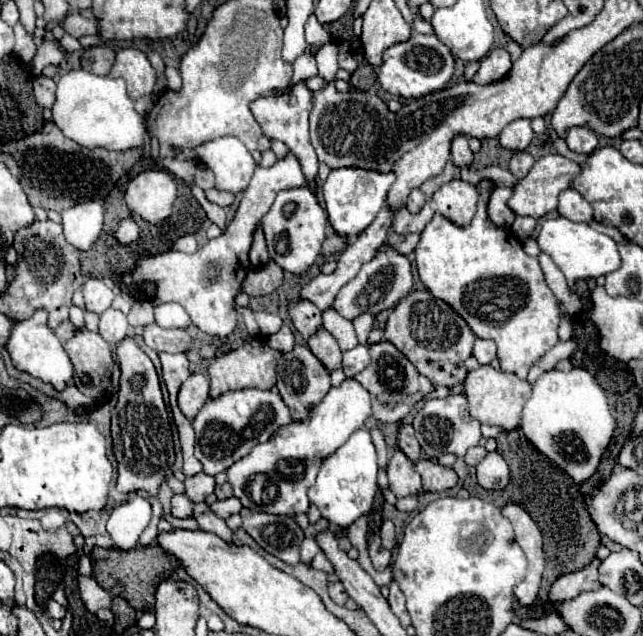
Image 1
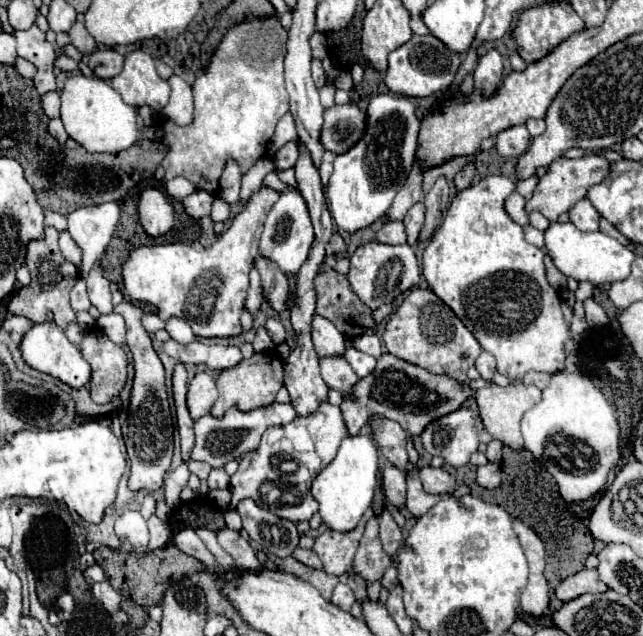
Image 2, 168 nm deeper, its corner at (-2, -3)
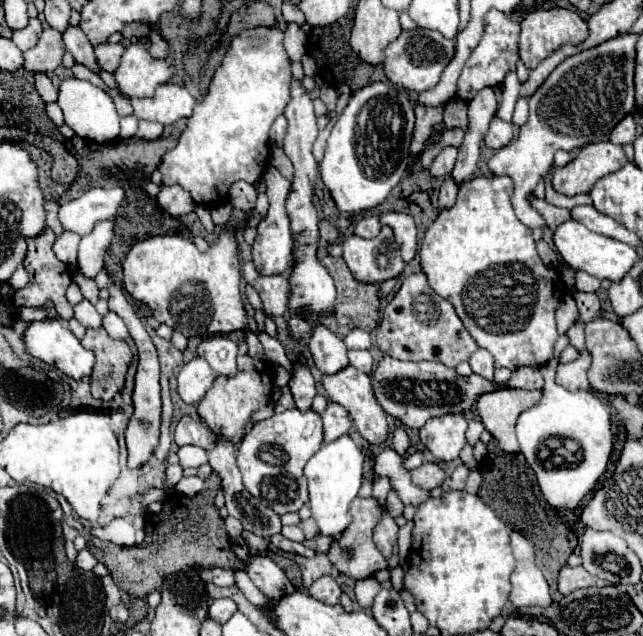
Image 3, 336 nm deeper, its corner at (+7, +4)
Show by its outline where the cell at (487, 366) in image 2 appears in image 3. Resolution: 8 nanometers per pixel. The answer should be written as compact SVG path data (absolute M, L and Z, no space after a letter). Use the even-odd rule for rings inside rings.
M477 348L477 350L471 354L469 364L471 364L471 368L473 368L475 374L479 374L479 376L483 376L483 378L487 378L487 380L493 378L493 370L495 370L495 366L493 366L493 356L491 356L487 350Z

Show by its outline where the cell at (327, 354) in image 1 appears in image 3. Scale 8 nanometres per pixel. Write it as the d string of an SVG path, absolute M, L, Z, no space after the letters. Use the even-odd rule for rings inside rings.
M345 366L345 368L341 368L335 374L323 374L323 388L325 388L327 396L333 402L337 402L337 404L341 404L341 406L347 408L347 412L349 412L355 428L359 430L359 434L369 444L383 444L389 438L391 430L389 430L389 424L387 424L387 414L377 404L373 392L371 392L371 378L367 374L359 372L353 366Z

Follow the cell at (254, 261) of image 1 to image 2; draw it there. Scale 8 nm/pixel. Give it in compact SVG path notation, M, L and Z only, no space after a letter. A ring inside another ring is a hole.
M258 257L256 259L256 267L260 271L260 277L262 277L262 291L264 291L264 297L268 299L270 307L278 313L286 311L288 305L288 295L290 295L290 285L288 285L288 277L286 273L282 273L272 261L264 259L264 257Z

